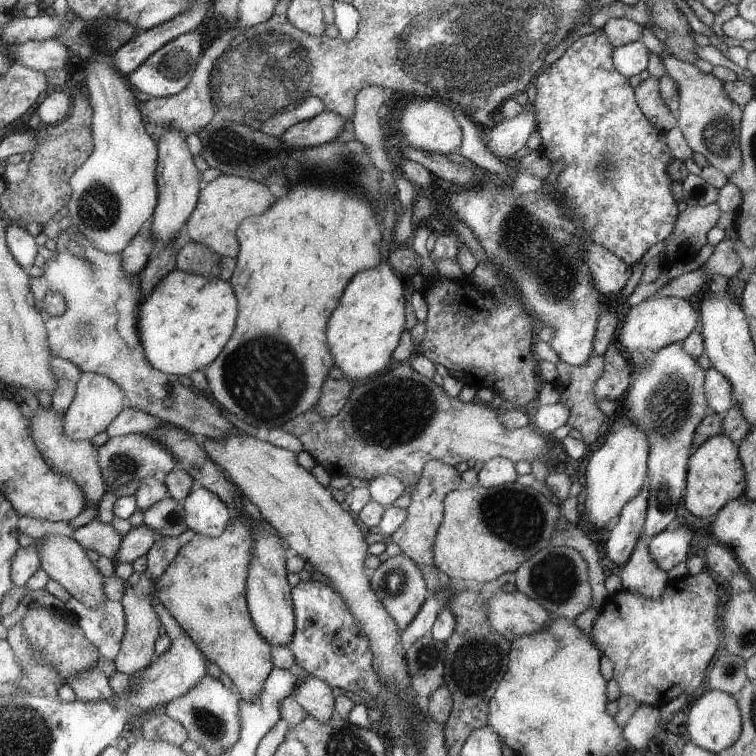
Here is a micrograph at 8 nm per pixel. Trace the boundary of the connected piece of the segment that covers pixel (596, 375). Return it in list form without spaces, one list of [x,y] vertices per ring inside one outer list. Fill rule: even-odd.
[[[591,354],[591,358],[587,360],[587,364],[579,366],[579,368],[559,362],[557,364],[559,376],[553,380],[553,386],[557,388],[557,394],[559,394],[559,402],[563,402],[565,406],[569,406],[569,412],[571,412],[567,424],[571,424],[577,432],[581,432],[585,444],[595,442],[597,432],[599,432],[599,428],[603,424],[603,418],[605,418],[605,414],[597,408],[597,400],[595,400],[595,382],[601,378],[603,366],[605,366],[603,356],[595,356],[595,354]]]

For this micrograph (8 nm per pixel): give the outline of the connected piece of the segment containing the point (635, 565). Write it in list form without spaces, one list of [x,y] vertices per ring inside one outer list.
[[[645,538],[637,540],[631,558],[625,562],[625,566],[621,566],[619,578],[623,584],[623,592],[637,592],[645,598],[655,600],[661,598],[661,592],[669,582],[667,572],[661,570],[651,556]]]

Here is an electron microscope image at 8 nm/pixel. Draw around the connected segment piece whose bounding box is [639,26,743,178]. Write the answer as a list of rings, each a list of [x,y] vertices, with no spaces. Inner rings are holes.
[[[647,28],[641,30],[639,42],[645,44],[649,54],[655,54],[661,58],[663,66],[665,66],[665,76],[669,76],[675,86],[677,86],[677,98],[679,98],[679,108],[675,112],[675,124],[683,134],[685,144],[691,148],[691,152],[703,154],[705,160],[721,170],[723,174],[727,174],[727,178],[731,178],[733,172],[737,172],[741,168],[741,150],[739,150],[739,132],[741,132],[741,114],[743,108],[739,104],[735,104],[727,92],[721,80],[717,80],[713,74],[705,74],[701,72],[697,66],[687,64],[677,60],[665,42],[659,42],[653,32]]]

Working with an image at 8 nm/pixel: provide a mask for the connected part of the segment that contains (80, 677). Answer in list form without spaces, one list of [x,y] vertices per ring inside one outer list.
[[[97,666],[87,672],[75,674],[63,682],[75,692],[75,700],[81,700],[81,702],[97,702],[97,700],[113,698],[109,678]]]

